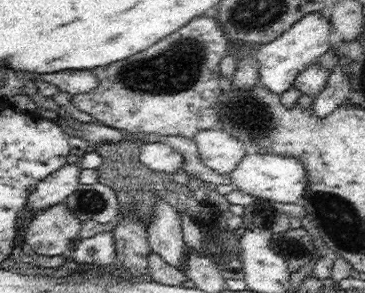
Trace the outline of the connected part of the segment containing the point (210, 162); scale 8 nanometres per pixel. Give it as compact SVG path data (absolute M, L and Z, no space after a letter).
M219 127L198 131L193 139L204 164L217 173L230 174L250 152L242 141Z

